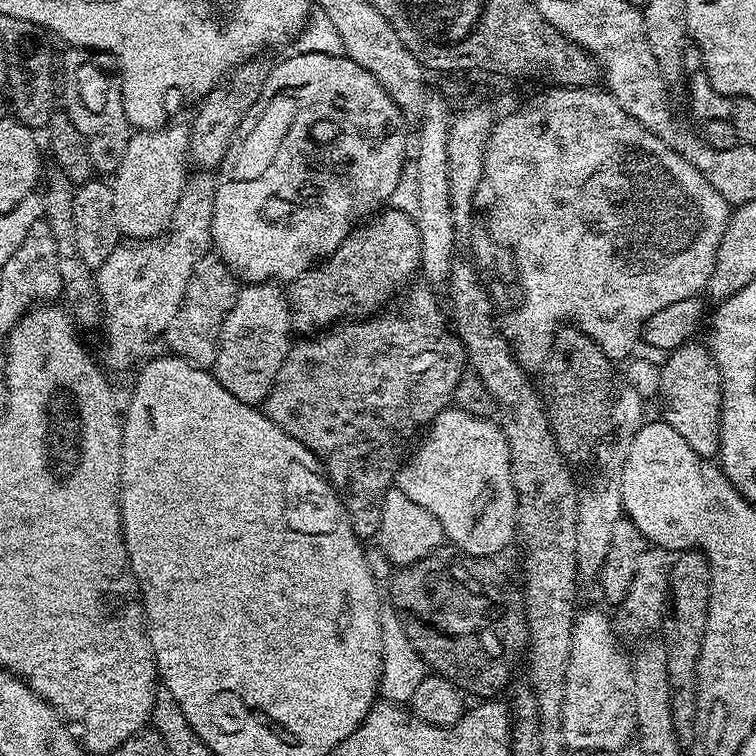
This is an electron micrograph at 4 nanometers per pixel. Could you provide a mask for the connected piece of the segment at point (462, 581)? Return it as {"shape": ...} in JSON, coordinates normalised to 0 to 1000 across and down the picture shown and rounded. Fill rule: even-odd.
{"shape":[[[578,728],[569,731],[563,738],[558,738],[553,743],[540,747],[537,751],[528,753],[517,763],[519,772],[519,799],[530,816],[536,831],[540,833],[540,841],[548,849],[548,860],[553,860],[553,865],[560,870],[562,880],[575,892],[598,899],[604,909],[614,911],[620,919],[627,918],[630,923],[651,923],[661,918],[661,913],[671,907],[683,881],[685,870],[694,866],[698,857],[698,820],[694,815],[694,799],[689,784],[683,780],[681,775],[672,769],[672,762],[664,753],[656,747],[649,739],[639,735],[623,735],[607,728],[597,728],[598,730],[587,730],[589,728]]]}

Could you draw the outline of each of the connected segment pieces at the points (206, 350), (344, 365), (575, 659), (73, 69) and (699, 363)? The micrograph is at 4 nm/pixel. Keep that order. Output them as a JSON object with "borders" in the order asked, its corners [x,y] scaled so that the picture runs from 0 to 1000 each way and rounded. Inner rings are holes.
{"borders":[[[[278,331],[271,339],[262,341],[262,352],[257,352],[257,362],[246,378],[243,398],[238,401],[235,415],[230,415],[230,426],[225,426],[216,442],[216,454],[222,454],[221,464],[263,487],[284,488],[291,433],[294,426],[299,426],[299,415],[304,415],[310,405],[313,385],[312,366],[284,332]]],[[[550,386],[545,392],[545,397],[550,403],[541,410],[540,418],[528,418],[524,413],[509,411],[507,415],[485,421],[467,421],[459,426],[440,429],[438,434],[425,438],[422,442],[393,448],[388,454],[386,462],[378,468],[378,479],[373,479],[373,489],[368,489],[368,500],[362,500],[362,511],[347,536],[351,550],[358,553],[378,574],[384,574],[384,579],[399,585],[399,590],[409,593],[423,610],[433,634],[443,646],[444,655],[448,656],[452,669],[458,675],[468,706],[481,717],[491,716],[496,710],[500,696],[505,696],[505,664],[513,649],[521,644],[524,626],[536,612],[537,599],[541,597],[540,586],[544,585],[545,575],[556,565],[560,567],[562,563],[570,562],[571,554],[585,541],[598,534],[601,516],[616,491],[614,458],[595,433],[595,423],[589,409],[586,413],[577,403],[575,394],[566,386]]],[[[769,808],[757,827],[749,923],[743,929],[746,988],[762,995],[819,997],[843,972],[837,874],[820,858],[811,821],[794,810]]],[[[95,66],[91,70],[85,79],[82,143],[93,161],[103,167],[103,177],[108,177],[114,198],[119,198],[123,229],[143,235],[156,225],[156,220],[161,220],[167,193],[172,193],[172,183],[177,179],[167,156],[153,75],[126,66]]],[[[906,452],[882,467],[873,489],[872,549],[909,587],[938,606],[952,595],[952,549],[955,548],[955,500],[938,456]]]]}

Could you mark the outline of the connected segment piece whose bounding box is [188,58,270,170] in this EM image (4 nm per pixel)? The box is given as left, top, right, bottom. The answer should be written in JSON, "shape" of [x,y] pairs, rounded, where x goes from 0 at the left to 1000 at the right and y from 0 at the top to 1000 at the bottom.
{"shape":[[[335,77],[323,81],[307,91],[274,127],[263,134],[265,144],[259,155],[251,159],[249,200],[251,212],[261,224],[286,225],[295,217],[325,151],[331,151],[331,140],[341,135],[347,118],[352,114],[352,103],[357,94],[357,85],[349,77]]]}

